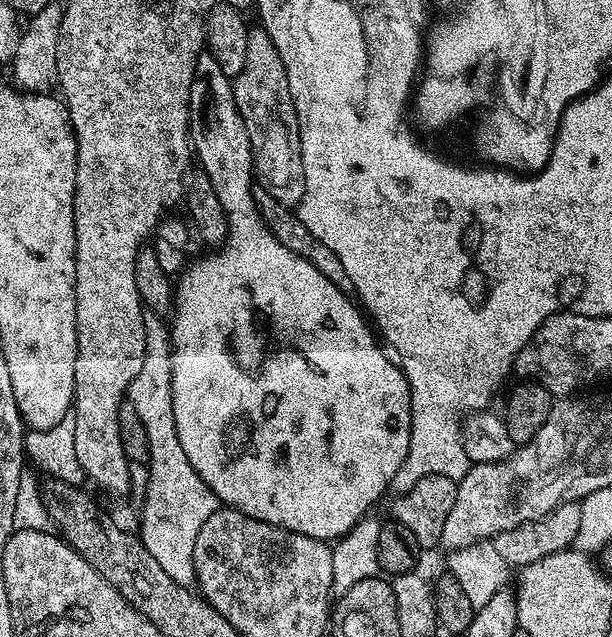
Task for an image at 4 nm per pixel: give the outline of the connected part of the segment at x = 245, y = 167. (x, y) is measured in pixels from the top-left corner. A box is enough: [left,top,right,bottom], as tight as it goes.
[170,57,412,541]

